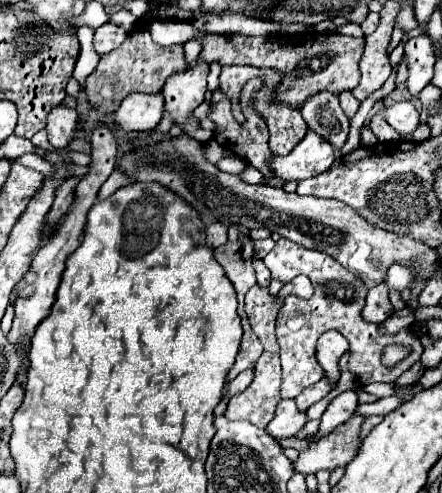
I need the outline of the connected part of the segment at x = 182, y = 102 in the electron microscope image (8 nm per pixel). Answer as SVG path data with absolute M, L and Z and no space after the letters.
M203 64L195 66L193 70L185 70L183 74L173 74L161 92L165 100L165 112L173 124L177 124L189 138L202 143L213 138L212 132L201 128L199 120L191 114L205 100L207 74L209 66Z

